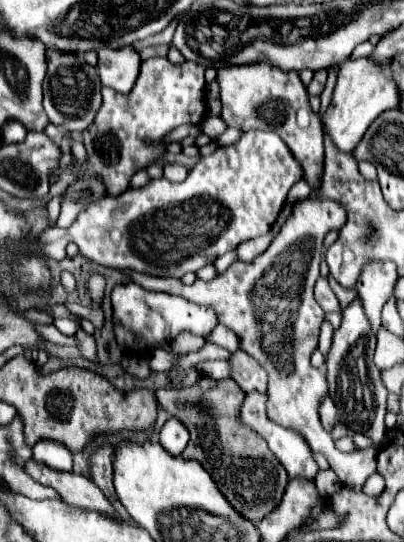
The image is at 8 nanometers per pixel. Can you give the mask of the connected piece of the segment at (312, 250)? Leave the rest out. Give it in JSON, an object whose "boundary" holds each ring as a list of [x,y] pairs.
{"boundary":[[[317,198],[303,200],[293,208],[293,214],[289,220],[283,224],[281,232],[273,238],[269,248],[261,252],[251,264],[245,262],[233,262],[225,274],[217,276],[211,282],[195,280],[191,286],[181,284],[177,278],[157,278],[149,274],[137,274],[137,272],[127,272],[133,282],[143,286],[145,290],[155,290],[155,292],[167,292],[167,294],[181,294],[181,298],[187,298],[189,302],[195,302],[199,306],[211,306],[217,314],[217,322],[231,328],[239,336],[239,350],[247,352],[251,358],[255,358],[267,372],[269,382],[267,382],[267,418],[273,422],[279,422],[281,426],[287,426],[299,434],[303,434],[305,442],[311,446],[313,452],[319,452],[327,458],[331,470],[339,476],[339,480],[349,486],[351,490],[361,490],[363,482],[375,474],[375,448],[365,448],[365,450],[355,450],[355,452],[339,452],[333,444],[331,434],[321,426],[319,422],[319,402],[321,396],[327,394],[327,378],[325,372],[319,368],[313,368],[309,362],[311,352],[319,344],[319,328],[323,322],[325,312],[313,298],[313,286],[319,278],[319,264],[321,264],[321,254],[323,254],[323,238],[331,230],[341,230],[343,224],[347,222],[347,210],[341,204],[327,204]]]}

